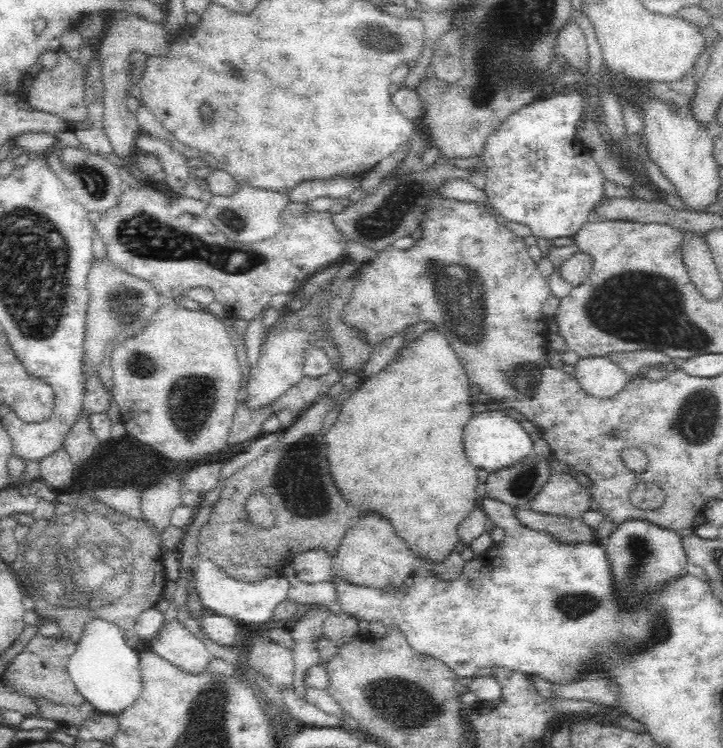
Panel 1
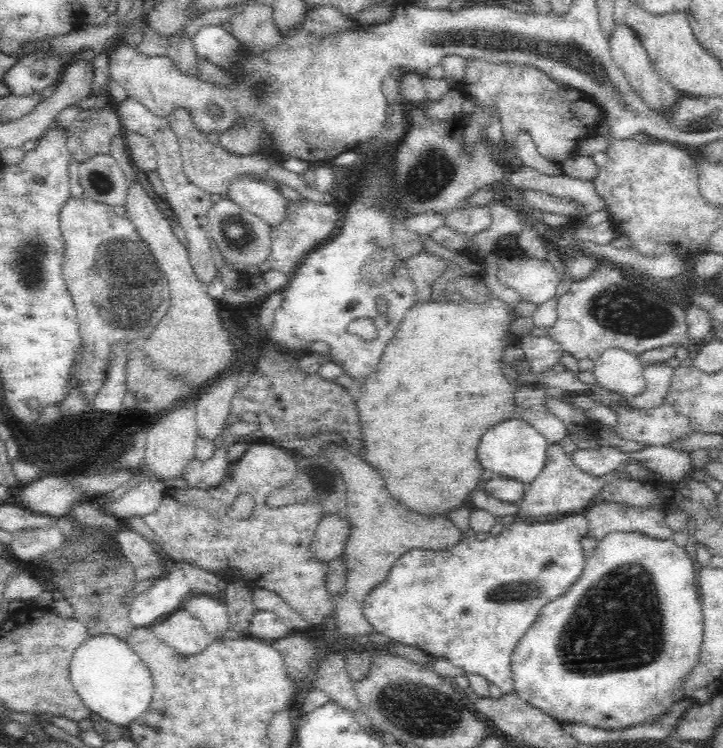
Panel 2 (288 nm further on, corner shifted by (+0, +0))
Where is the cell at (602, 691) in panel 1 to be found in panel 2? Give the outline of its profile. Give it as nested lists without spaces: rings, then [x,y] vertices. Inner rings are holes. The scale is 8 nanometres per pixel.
[[[612,532],[604,536],[594,554],[588,558],[586,572],[582,574],[582,580],[570,590],[570,594],[558,598],[558,602],[552,602],[550,606],[544,608],[542,616],[538,618],[536,626],[530,628],[526,638],[522,638],[520,646],[514,650],[512,656],[512,674],[514,674],[514,684],[516,692],[520,698],[530,702],[532,706],[540,708],[544,714],[552,716],[554,720],[566,720],[566,722],[582,722],[588,726],[598,726],[602,730],[610,728],[622,728],[638,722],[646,722],[652,716],[658,716],[662,708],[672,706],[672,688],[696,666],[700,644],[702,644],[702,632],[704,632],[704,622],[702,622],[702,608],[698,602],[698,562],[688,556],[688,552],[680,546],[674,544],[672,538],[652,538],[648,534],[640,532]]]

